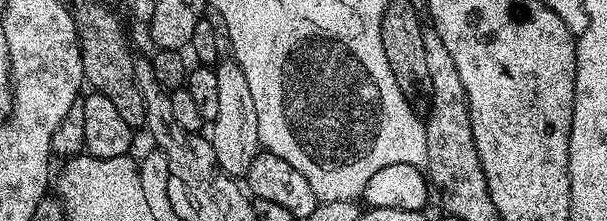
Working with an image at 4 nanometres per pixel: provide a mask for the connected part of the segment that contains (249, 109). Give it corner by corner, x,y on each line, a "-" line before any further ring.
233,60
219,61
216,66
216,85
218,86
218,110
216,120
208,123
208,137
212,152
216,152
217,169
231,176
245,176
252,160
260,152
258,125
256,124
256,104
248,89
244,72

